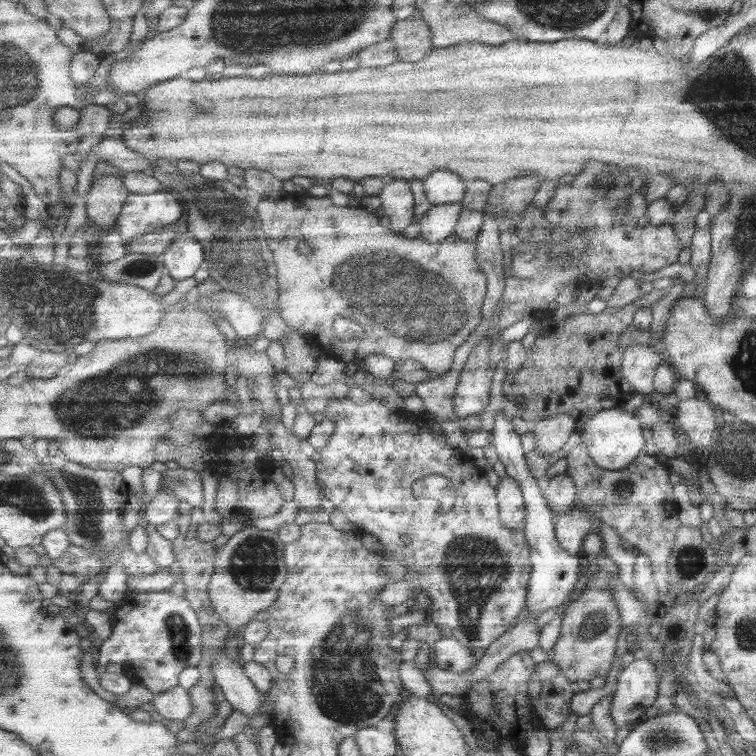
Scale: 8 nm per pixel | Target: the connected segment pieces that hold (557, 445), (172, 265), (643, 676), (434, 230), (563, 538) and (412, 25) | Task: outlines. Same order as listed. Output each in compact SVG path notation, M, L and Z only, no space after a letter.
M569 414L539 420L533 428L537 450L545 456L551 456L565 446L573 432L577 432L577 420L573 420Z
M187 232L183 236L177 236L161 258L169 276L173 276L175 280L185 280L195 276L199 268L205 268L207 250L191 232Z
M649 658L629 660L619 672L619 688L613 694L611 714L615 724L637 724L649 706L655 704L659 668Z
M453 204L453 206L433 206L421 224L421 238L427 242L445 242L457 232L459 220L463 218L463 204Z
M581 506L573 508L571 512L557 516L555 524L557 524L557 540L559 540L561 548L571 556L583 556L583 542L585 542L585 536L591 532L599 534L605 540L605 544L611 544L611 542L617 544L619 542L617 530L595 520Z
M409 18L397 22L391 32L391 40L403 62L419 62L435 50L431 26L423 18Z

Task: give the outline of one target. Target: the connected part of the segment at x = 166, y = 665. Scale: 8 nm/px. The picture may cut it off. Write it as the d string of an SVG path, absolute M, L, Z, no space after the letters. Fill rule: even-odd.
M171 590L135 594L135 598L127 596L125 600L117 602L117 608L113 612L113 622L115 622L113 636L105 640L103 648L99 650L101 668L107 668L109 664L121 664L125 668L125 674L135 682L135 686L145 686L153 696L175 690L179 686L181 674L187 668L197 668L203 662L205 646L203 646L203 626L199 622L199 616L185 598L171 596Z

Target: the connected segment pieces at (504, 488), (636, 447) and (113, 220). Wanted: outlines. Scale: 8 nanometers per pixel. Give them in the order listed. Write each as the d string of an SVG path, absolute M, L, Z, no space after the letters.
M511 476L501 478L499 486L499 506L501 506L501 520L509 528L519 528L527 520L527 502L523 496L521 482L517 482Z
M603 410L595 414L587 422L581 440L583 440L583 446L589 448L589 454L597 462L597 466L605 470L627 468L627 464L633 462L633 458L637 458L637 454L643 448L643 438L641 438L641 428L637 424L637 418L623 410Z
M115 174L99 178L95 184L91 184L91 190L87 194L89 224L109 226L111 230L115 230L129 196L131 190L127 188L123 178L117 178Z

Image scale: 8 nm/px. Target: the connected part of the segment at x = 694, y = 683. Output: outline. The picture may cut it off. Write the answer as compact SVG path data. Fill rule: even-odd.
M695 634L695 638L691 642L693 642L691 644L691 654L689 654L689 660L687 660L687 684L695 692L695 698L703 704L709 702L715 696L735 698L733 692L725 686L725 682L715 680L705 670L705 666L701 662L701 654L703 654L703 646L705 646L701 634Z

